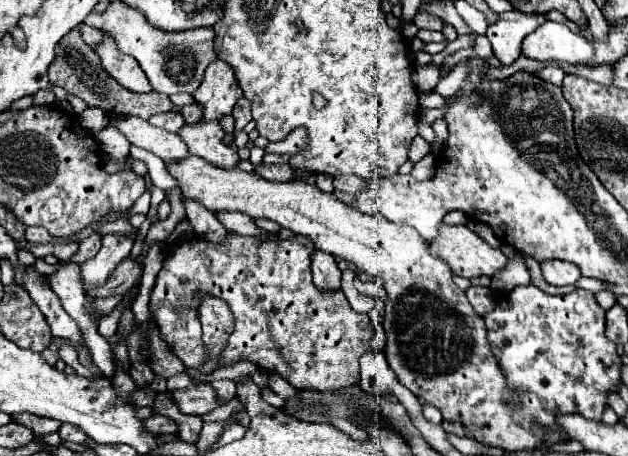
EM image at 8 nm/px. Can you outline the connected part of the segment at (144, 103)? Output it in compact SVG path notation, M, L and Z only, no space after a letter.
M79 28L71 30L63 38L63 42L59 42L55 60L49 66L49 82L55 84L55 86L65 88L73 96L79 96L91 108L101 108L103 112L111 112L111 116L139 116L143 120L149 120L155 114L161 114L161 112L167 112L167 110L175 110L175 104L169 100L167 94L159 94L159 92L133 94L127 88L119 86L115 82L115 78L111 80L111 76L103 70L103 66L99 62L99 56L93 52L91 46L87 46L83 42Z

